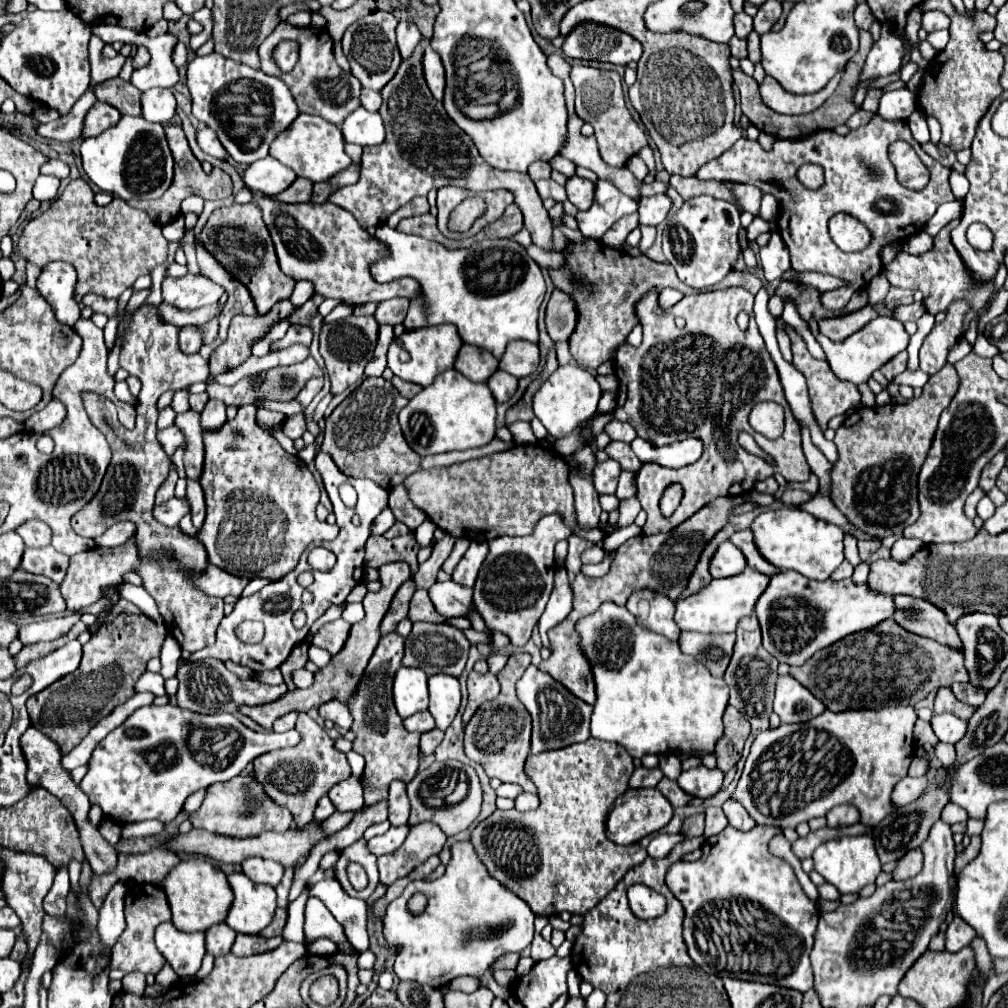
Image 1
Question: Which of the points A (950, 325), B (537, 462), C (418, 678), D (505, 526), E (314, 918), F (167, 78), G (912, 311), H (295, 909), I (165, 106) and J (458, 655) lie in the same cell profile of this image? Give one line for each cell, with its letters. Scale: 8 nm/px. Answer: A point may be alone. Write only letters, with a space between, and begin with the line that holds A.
A
B D
C
E
F
G
H
I
J

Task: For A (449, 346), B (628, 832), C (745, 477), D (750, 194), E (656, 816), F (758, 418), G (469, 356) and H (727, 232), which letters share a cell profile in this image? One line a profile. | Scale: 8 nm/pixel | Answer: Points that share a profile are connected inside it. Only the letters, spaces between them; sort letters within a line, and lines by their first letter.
A
B E
C
D
F
G
H

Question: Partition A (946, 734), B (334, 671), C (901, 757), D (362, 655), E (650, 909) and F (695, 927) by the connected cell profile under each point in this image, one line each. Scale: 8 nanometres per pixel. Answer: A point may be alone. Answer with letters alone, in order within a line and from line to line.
A
B D
C
E
F

